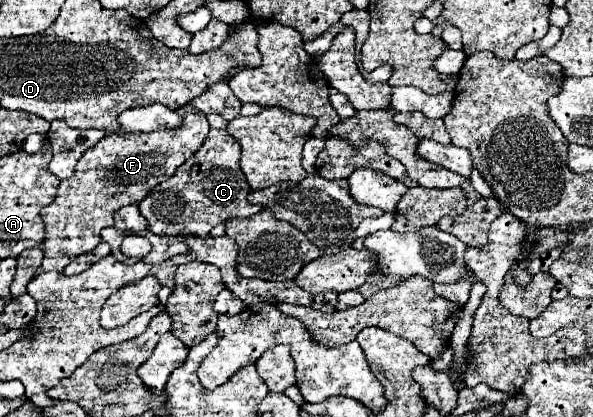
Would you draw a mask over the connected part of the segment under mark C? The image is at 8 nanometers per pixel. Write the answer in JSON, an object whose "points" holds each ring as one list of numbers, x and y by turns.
{"points":[[210,114,208,122,210,134,204,140,202,148,194,156,190,156,174,176,152,188,148,196,138,204,140,214,144,214,144,218,148,220,148,228,154,234,208,236,216,224,226,222,228,218,250,218,256,212,264,210,264,206,248,204,246,200,246,196,250,194,250,186,238,166,240,144,228,134,228,122,220,114]]}

